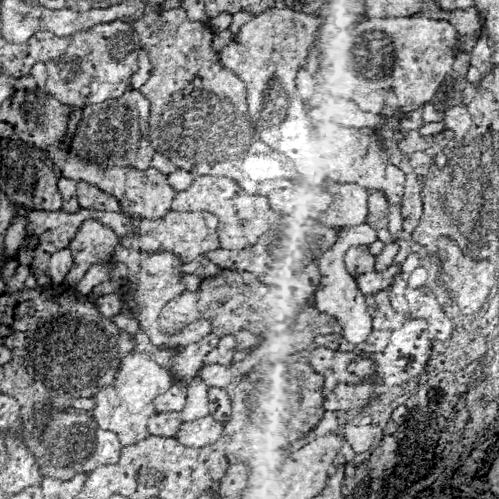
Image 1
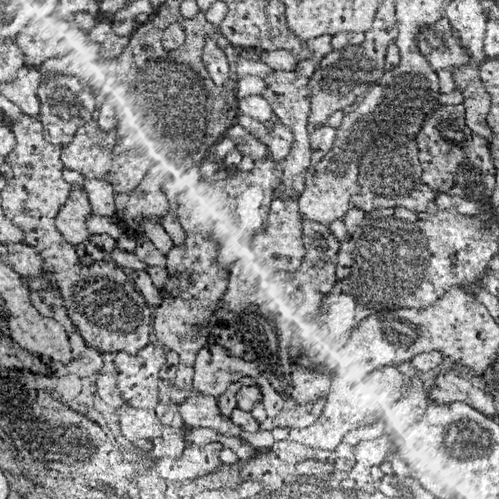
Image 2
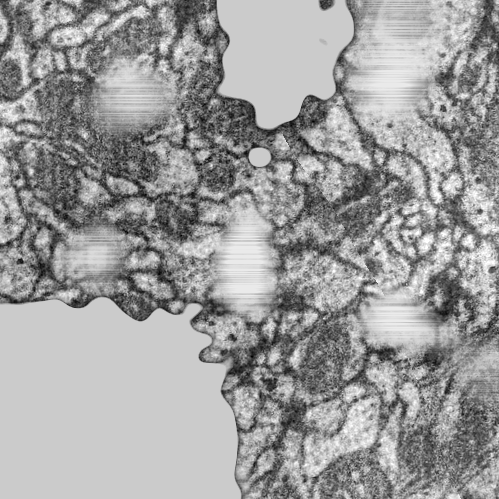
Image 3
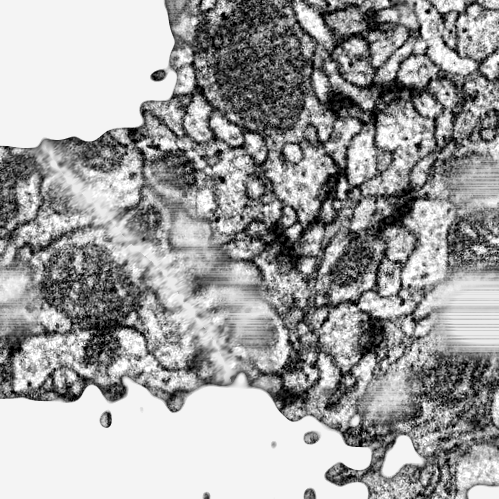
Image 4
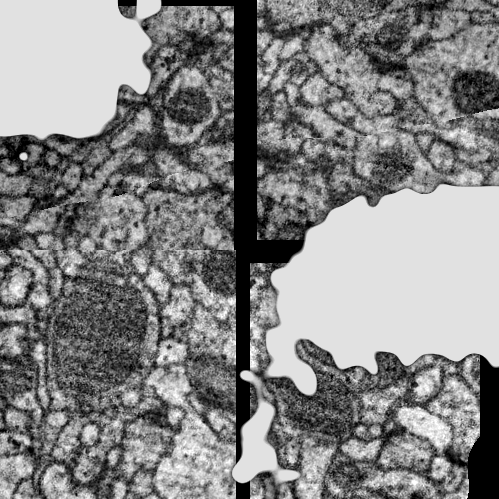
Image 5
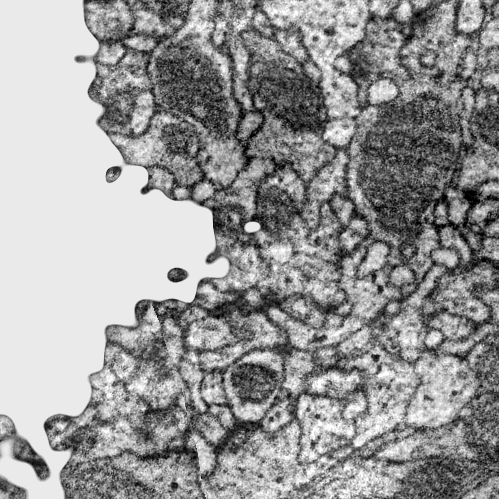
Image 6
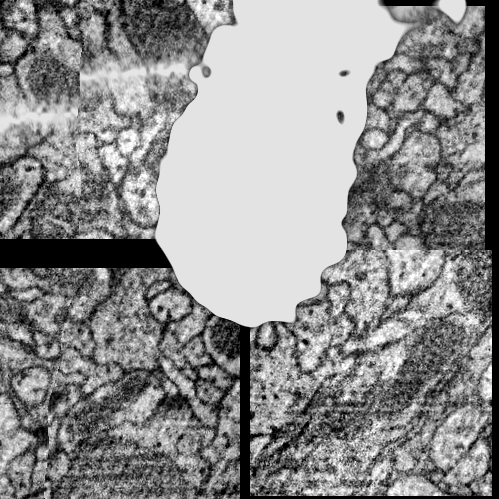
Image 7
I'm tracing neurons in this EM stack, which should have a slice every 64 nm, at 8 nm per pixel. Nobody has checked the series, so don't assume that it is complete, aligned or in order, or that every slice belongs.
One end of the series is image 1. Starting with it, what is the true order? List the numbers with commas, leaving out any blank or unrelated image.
1, 2, 3, 4, 5, 6, 7

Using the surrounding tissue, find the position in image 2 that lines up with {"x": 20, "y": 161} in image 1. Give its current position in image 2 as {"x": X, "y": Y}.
{"x": 361, "y": 74}

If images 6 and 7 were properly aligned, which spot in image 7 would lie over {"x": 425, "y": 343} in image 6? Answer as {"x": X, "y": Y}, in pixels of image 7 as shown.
{"x": 379, "y": 230}

